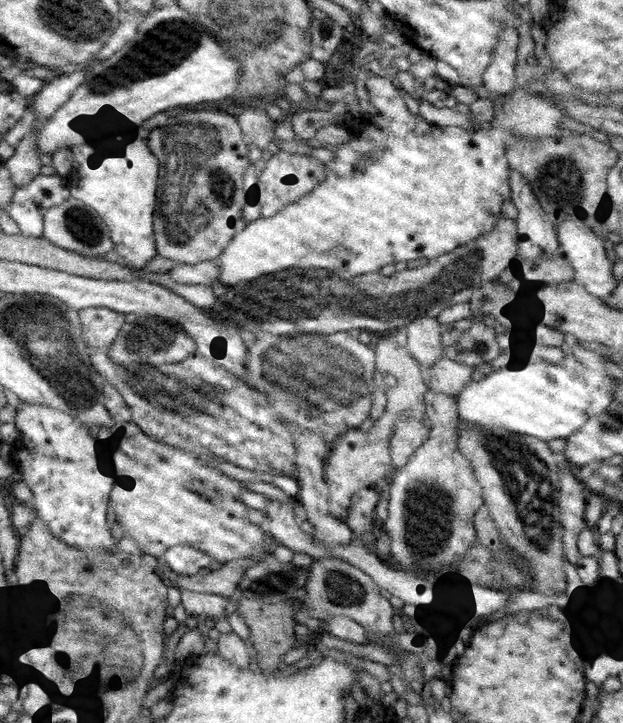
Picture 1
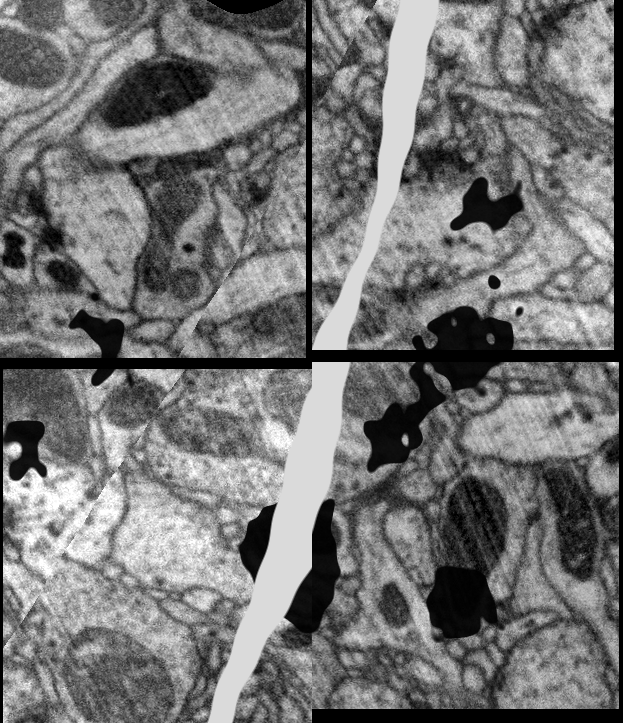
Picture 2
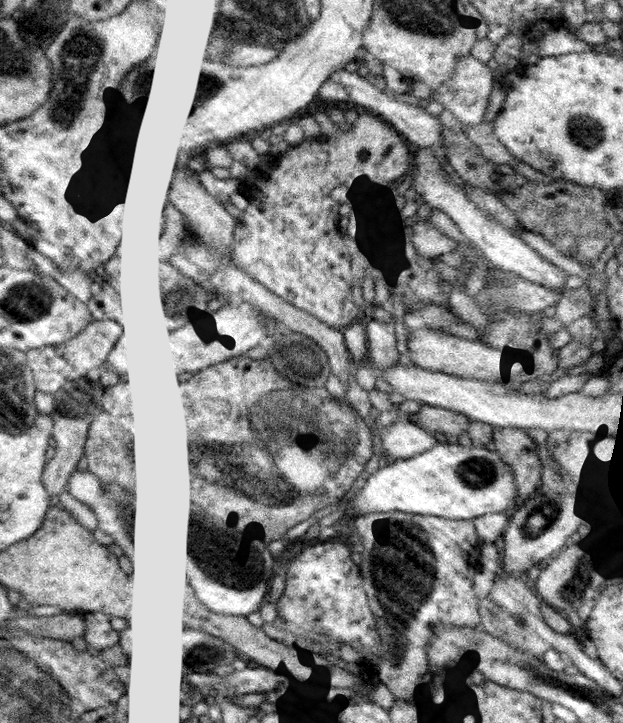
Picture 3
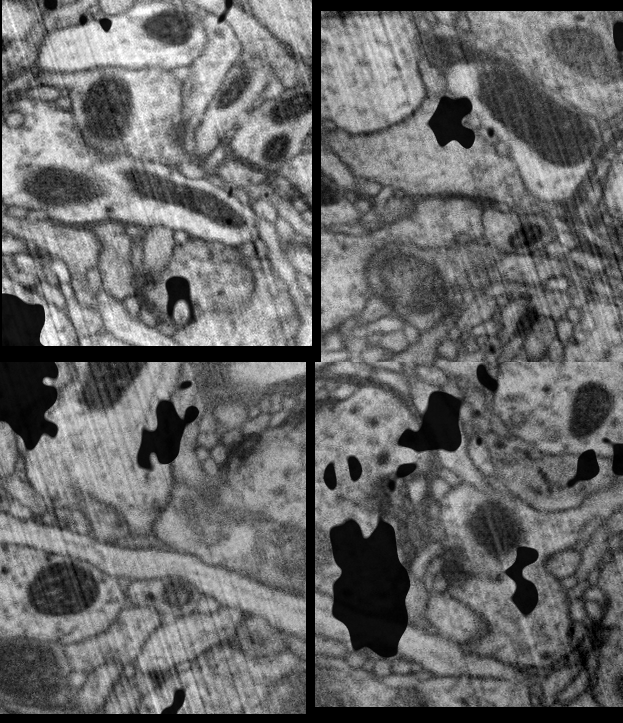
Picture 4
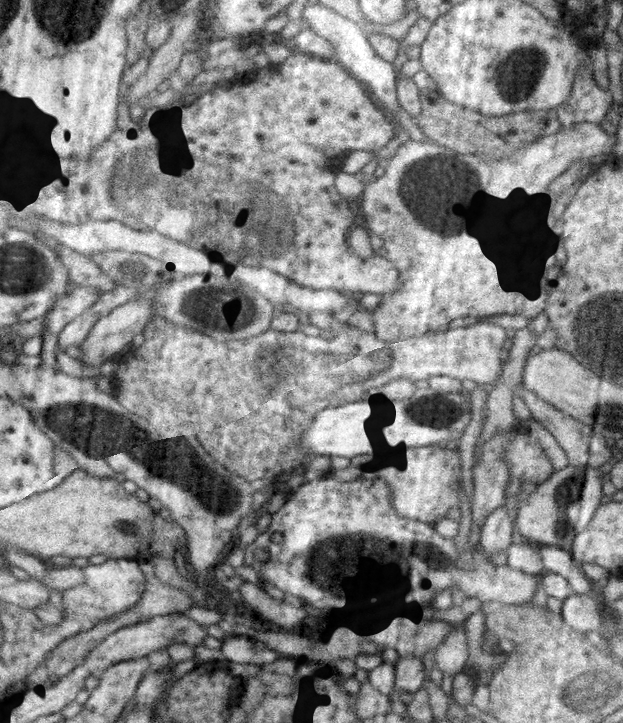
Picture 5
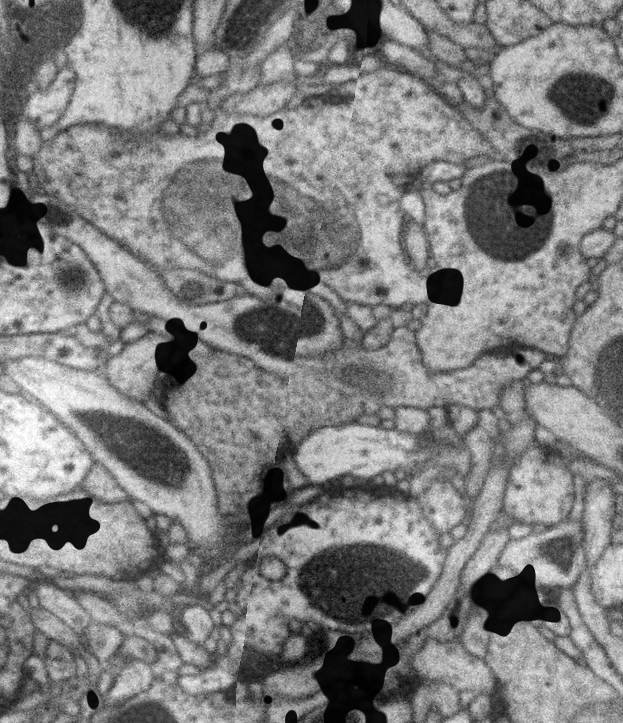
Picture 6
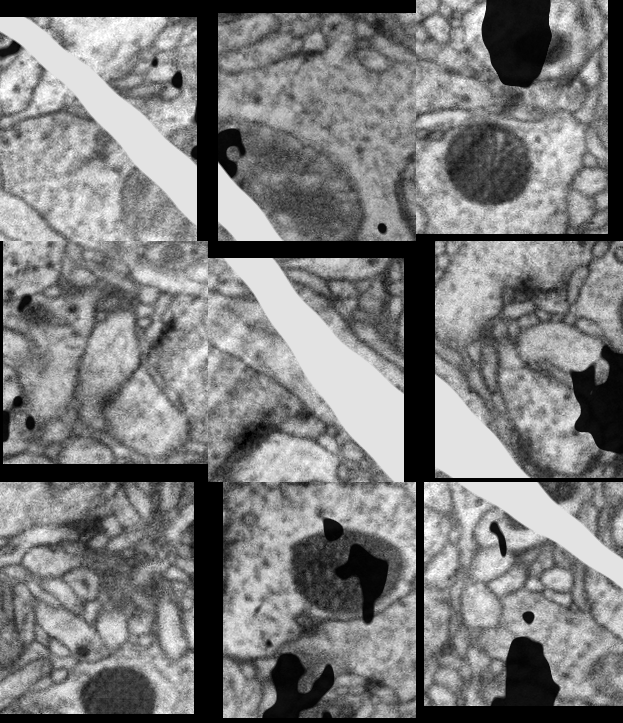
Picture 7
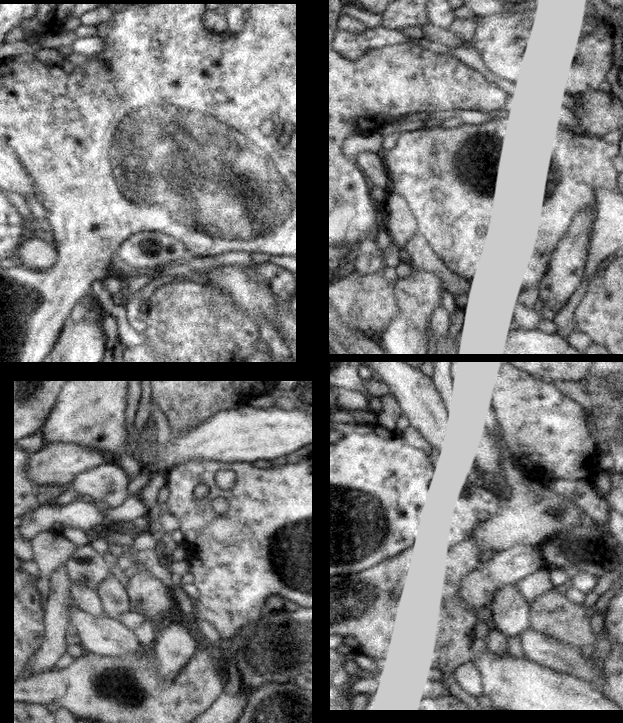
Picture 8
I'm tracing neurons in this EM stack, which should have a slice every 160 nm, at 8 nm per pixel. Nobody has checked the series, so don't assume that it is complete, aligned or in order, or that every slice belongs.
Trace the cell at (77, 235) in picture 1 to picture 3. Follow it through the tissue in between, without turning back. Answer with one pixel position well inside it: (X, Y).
(16, 254)

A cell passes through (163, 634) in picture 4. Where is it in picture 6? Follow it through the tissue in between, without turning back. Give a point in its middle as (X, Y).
(132, 374)

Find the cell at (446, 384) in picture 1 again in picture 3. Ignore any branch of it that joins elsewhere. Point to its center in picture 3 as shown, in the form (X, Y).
(402, 440)

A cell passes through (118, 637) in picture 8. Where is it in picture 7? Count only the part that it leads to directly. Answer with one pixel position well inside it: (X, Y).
(83, 642)

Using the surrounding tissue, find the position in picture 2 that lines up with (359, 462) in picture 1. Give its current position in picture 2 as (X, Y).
(415, 486)

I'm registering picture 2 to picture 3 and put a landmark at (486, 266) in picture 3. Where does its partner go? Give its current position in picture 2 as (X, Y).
(529, 218)

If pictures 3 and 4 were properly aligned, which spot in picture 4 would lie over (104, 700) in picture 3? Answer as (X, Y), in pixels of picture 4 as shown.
(493, 283)

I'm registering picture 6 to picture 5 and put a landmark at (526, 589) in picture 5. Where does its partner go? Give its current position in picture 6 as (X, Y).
(533, 625)

